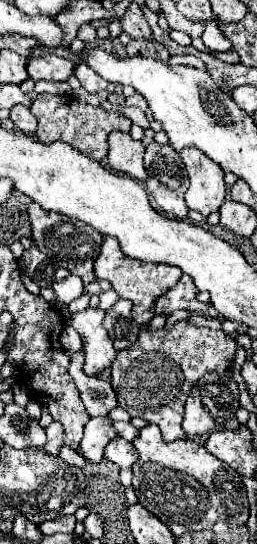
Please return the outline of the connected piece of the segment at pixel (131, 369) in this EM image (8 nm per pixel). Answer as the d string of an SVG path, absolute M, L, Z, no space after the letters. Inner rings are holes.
M178 321L172 329L142 329L138 341L118 353L112 363L112 387L118 405L132 417L142 417L160 427L164 441L186 437L182 429L184 403L192 385L208 371L226 373L228 361L234 359L236 341L226 331L194 327Z

